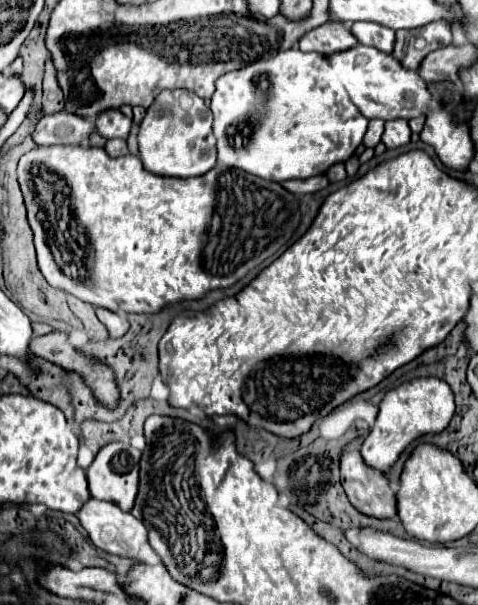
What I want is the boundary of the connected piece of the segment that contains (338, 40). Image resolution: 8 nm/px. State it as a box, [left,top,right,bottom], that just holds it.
[298,22,358,56]

